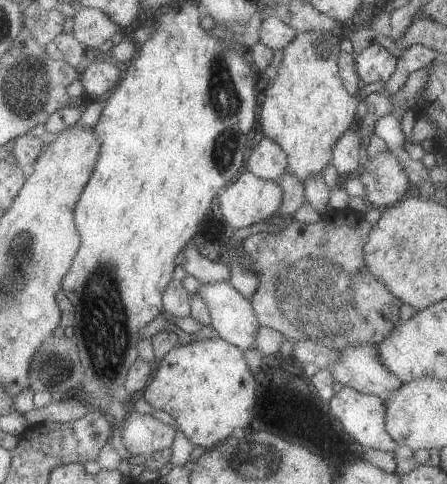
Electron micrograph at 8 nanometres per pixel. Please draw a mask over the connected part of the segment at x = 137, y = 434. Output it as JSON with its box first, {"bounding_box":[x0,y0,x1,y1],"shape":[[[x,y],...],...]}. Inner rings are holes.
{"bounding_box":[124,410,179,456],"shape":[[[133,410],[124,424],[124,444],[135,456],[151,456],[173,447],[179,431],[175,425],[163,422],[154,415]]]}

